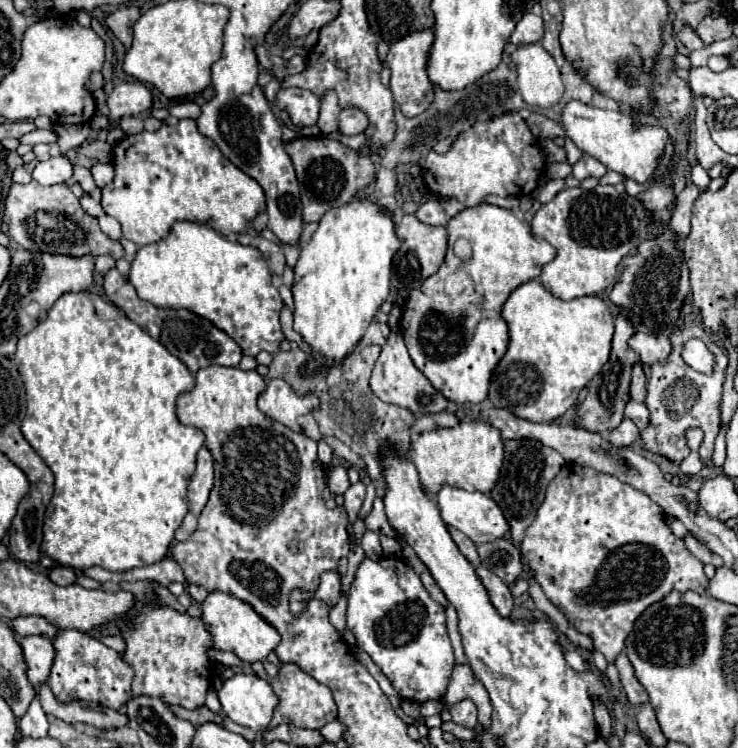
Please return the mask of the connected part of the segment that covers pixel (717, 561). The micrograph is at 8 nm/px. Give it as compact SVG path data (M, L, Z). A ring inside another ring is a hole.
M687 533L687 537L685 537L683 541L685 541L687 549L689 549L699 561L703 561L703 563L711 563L711 565L715 565L715 567L721 567L721 557L715 555L715 553L711 553L711 549L709 549L703 541L695 539L691 533Z

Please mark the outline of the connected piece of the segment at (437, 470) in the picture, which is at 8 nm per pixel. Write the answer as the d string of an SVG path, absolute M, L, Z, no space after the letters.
M461 421L451 429L423 433L415 443L411 443L409 459L417 467L425 491L439 491L439 487L447 483L465 491L489 493L501 473L503 439L499 429L485 421Z

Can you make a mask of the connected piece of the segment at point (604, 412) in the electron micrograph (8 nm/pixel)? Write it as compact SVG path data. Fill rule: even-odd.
M621 311L615 319L615 335L613 335L613 345L611 345L611 357L603 365L601 373L595 375L589 381L589 393L587 393L585 401L581 405L577 405L577 411L575 411L575 425L577 427L583 427L591 433L607 435L609 431L613 431L623 421L623 409L625 409L625 403L629 401L631 367L635 363L639 363L639 357L627 345L629 337L631 337L631 323L627 323L627 315L623 315L623 311Z

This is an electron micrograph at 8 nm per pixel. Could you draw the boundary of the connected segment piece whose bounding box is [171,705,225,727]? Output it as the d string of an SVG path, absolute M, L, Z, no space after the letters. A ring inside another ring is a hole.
M173 705L171 707L173 709L173 713L177 715L177 717L181 717L181 719L187 719L189 723L193 723L195 727L197 725L203 725L203 723L207 723L207 721L213 721L213 723L217 723L217 725L223 725L223 715L221 713L213 713L213 711L209 711L207 707L199 707L199 709L185 709L185 707L181 707L181 705Z

